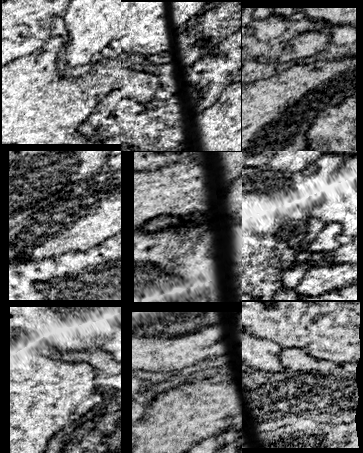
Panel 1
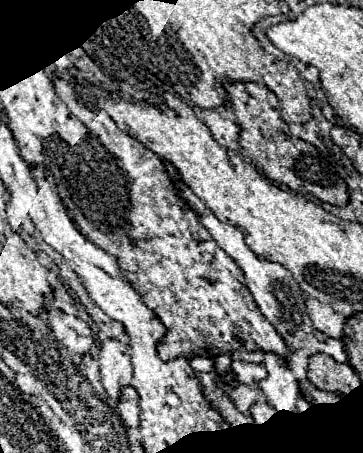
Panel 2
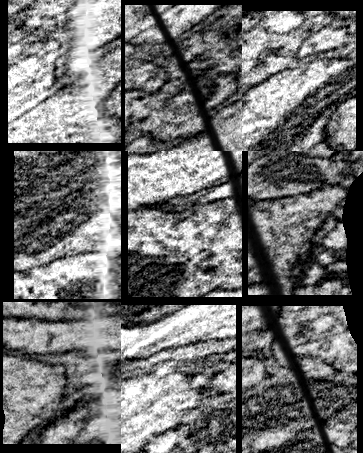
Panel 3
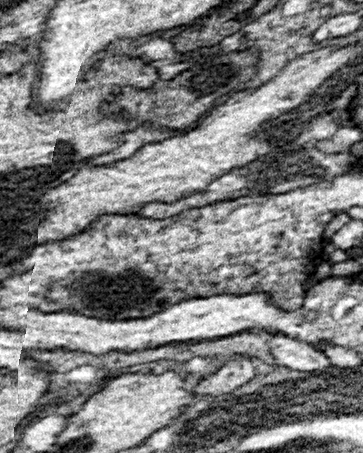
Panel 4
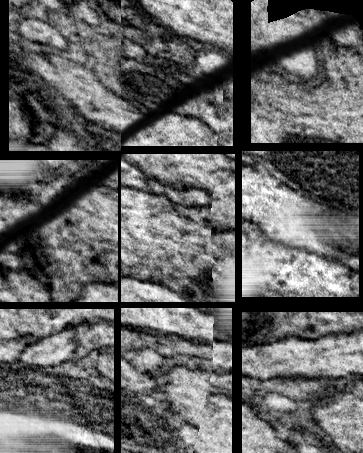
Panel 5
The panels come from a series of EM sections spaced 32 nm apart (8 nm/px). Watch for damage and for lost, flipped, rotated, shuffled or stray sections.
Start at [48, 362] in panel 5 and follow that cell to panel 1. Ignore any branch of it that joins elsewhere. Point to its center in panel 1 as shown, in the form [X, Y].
[259, 353]

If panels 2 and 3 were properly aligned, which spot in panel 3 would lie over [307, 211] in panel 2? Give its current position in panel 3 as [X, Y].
[221, 122]

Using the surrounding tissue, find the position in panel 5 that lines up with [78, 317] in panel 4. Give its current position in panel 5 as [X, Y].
[281, 344]

